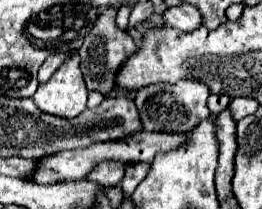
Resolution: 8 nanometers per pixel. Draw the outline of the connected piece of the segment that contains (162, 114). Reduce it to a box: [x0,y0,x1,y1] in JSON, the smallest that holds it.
[136,80,210,132]

